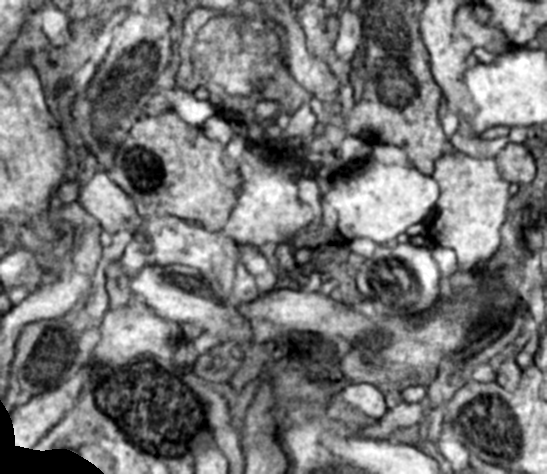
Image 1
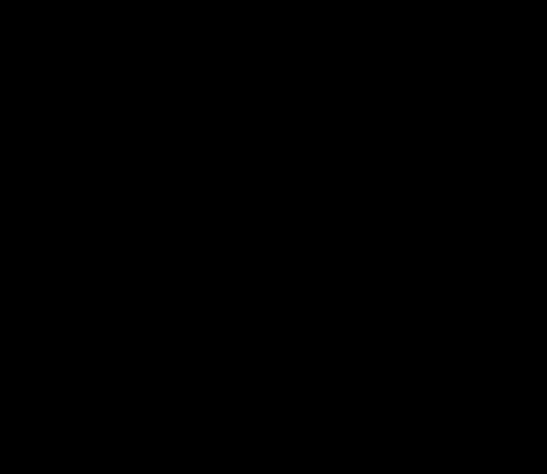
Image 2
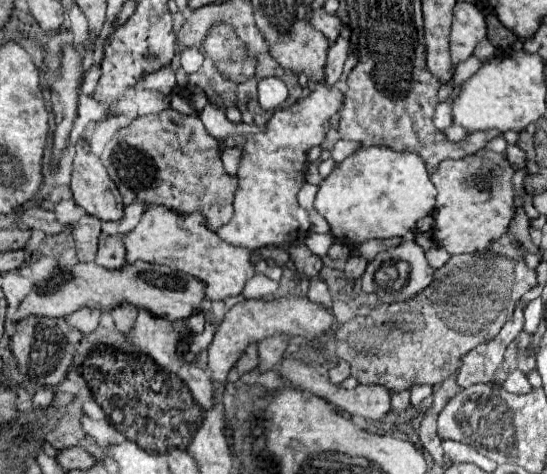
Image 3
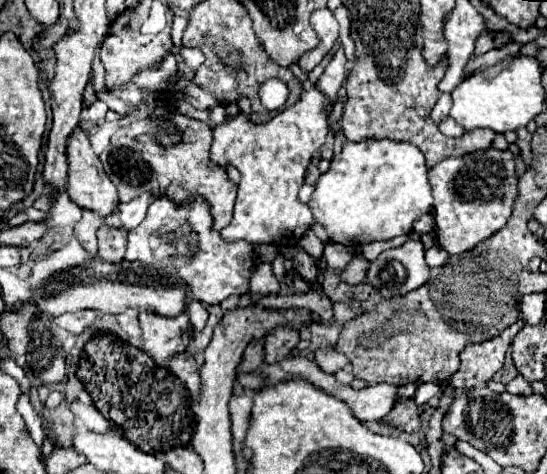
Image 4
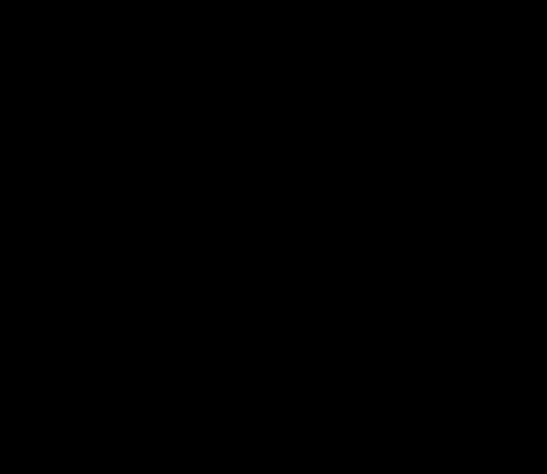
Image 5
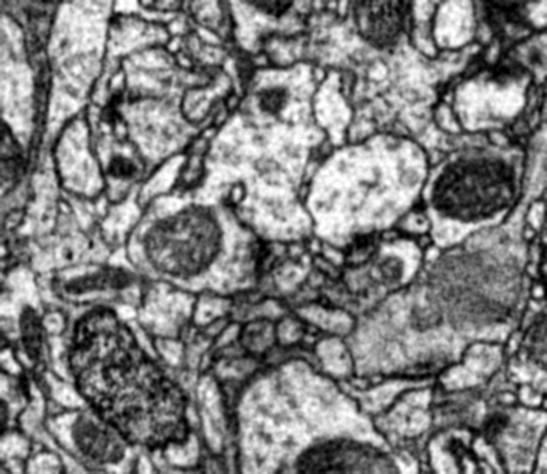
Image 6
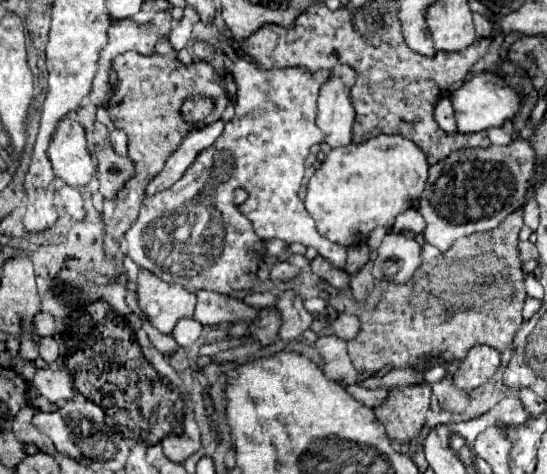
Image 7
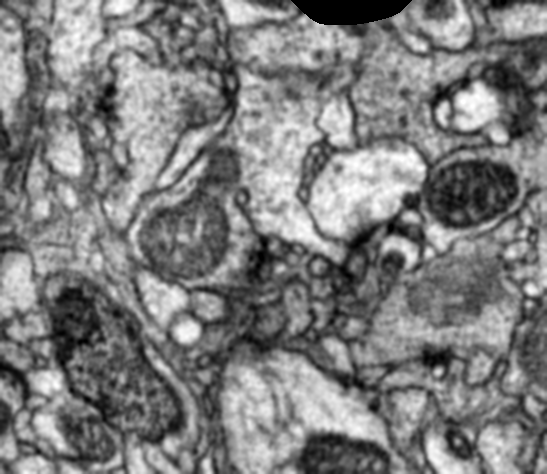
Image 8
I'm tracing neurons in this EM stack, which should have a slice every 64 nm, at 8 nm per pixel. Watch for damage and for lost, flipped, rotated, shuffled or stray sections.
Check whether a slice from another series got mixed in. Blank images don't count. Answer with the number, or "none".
none

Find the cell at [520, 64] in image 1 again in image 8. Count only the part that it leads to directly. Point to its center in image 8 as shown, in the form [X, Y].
[478, 103]

